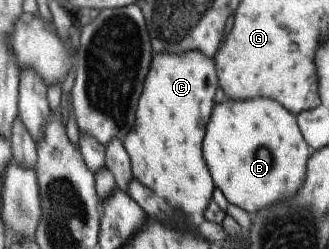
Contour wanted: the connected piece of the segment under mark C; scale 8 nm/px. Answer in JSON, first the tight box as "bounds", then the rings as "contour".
{"bounds":[122,53,217,221],"contour":[[[201,53],[155,55],[134,110],[133,127],[122,141],[133,179],[192,221],[200,220],[214,189],[201,143],[217,91],[215,75],[211,59]]]}

